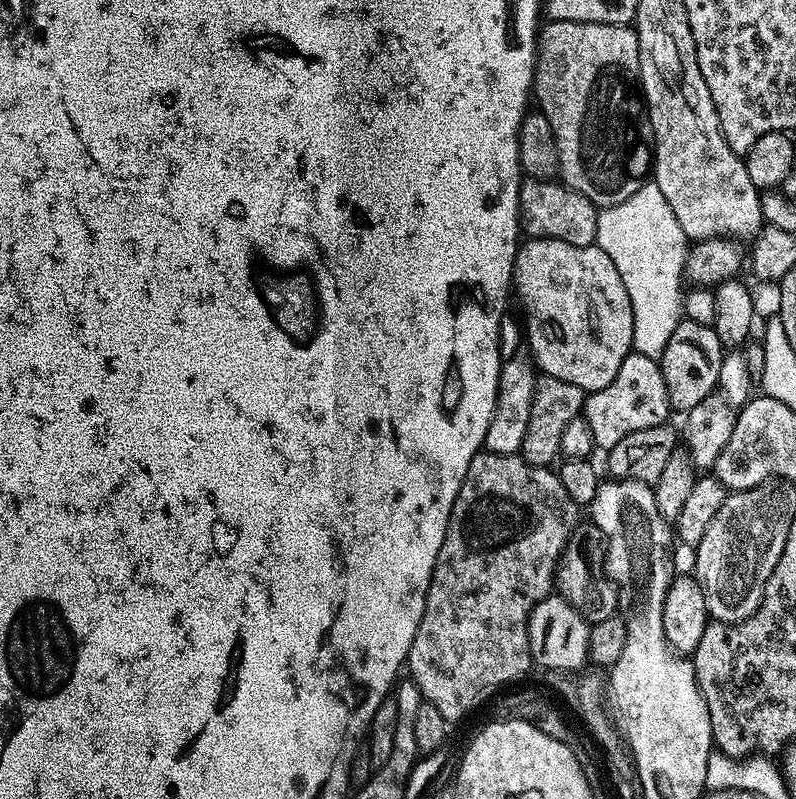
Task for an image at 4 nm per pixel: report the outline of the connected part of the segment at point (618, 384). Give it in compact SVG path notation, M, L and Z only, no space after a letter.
M633 350L618 366L618 374L602 390L587 393L584 397L582 420L588 423L588 432L601 450L618 446L626 434L658 426L669 419L670 405L666 394L666 382L662 378L657 357Z

